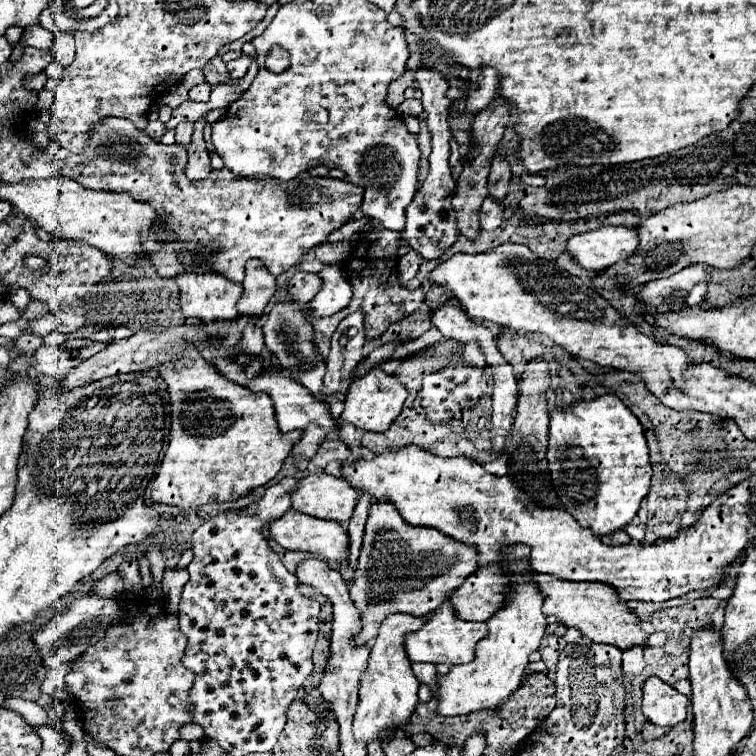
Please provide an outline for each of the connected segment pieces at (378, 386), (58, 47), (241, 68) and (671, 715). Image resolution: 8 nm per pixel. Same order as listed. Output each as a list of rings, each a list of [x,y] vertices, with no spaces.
[[[373,368],[365,376],[351,382],[349,392],[345,396],[345,408],[343,408],[341,420],[353,424],[359,430],[385,432],[391,426],[391,422],[399,416],[405,398],[407,398],[407,388],[395,376],[389,376],[383,370]]]
[[[61,34],[55,38],[55,44],[53,44],[53,58],[65,68],[73,62],[75,58],[75,40],[73,40],[73,34]]]
[[[241,54],[239,58],[231,60],[231,62],[227,64],[227,70],[229,70],[231,78],[233,78],[233,80],[243,78],[243,76],[245,76],[245,72],[247,72],[247,68],[249,68],[249,62],[251,62],[251,58],[249,58],[247,54]]]
[[[647,678],[643,684],[643,714],[649,722],[673,728],[687,716],[689,698],[659,678]]]

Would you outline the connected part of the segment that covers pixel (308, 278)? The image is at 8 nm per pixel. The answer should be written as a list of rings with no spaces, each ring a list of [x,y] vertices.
[[[295,272],[289,280],[289,296],[301,304],[313,300],[313,296],[323,288],[323,280],[315,272]]]

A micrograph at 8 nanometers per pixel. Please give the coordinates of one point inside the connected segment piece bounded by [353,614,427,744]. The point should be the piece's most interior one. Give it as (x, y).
(388, 689)

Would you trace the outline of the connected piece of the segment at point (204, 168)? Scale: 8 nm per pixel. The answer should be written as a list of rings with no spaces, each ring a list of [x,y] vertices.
[[[207,114],[194,123],[191,143],[187,149],[188,163],[185,174],[187,174],[189,180],[203,180],[203,178],[209,176],[209,170],[211,170],[209,153],[203,139],[203,129],[206,125],[205,118],[207,118]]]

